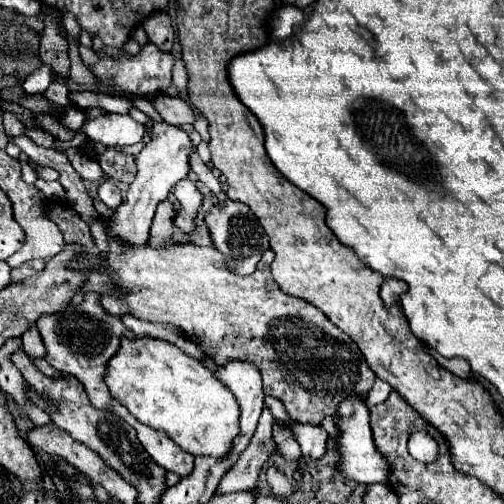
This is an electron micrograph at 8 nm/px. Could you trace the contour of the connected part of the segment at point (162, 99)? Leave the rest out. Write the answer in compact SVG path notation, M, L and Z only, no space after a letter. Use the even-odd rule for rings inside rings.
M156 94L152 100L152 106L158 110L164 122L172 126L182 126L182 124L192 124L194 122L194 112L192 106L178 98L178 96L166 96L166 94Z

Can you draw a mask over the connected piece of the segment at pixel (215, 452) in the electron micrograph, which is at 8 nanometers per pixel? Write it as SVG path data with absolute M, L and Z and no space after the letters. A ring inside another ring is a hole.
M122 338L120 350L106 364L106 386L130 414L166 432L182 450L222 458L238 436L238 404L234 394L196 358L168 340Z

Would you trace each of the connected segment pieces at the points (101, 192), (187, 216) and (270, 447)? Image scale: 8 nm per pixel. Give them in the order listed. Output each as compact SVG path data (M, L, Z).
M104 180L98 188L98 198L110 208L110 210L116 210L120 204L122 204L122 194L120 190L116 188L116 184L112 180Z
M184 178L184 180L180 180L180 182L176 184L174 196L176 196L178 202L182 204L182 212L180 212L180 216L176 218L176 224L180 226L182 232L188 234L188 232L192 230L192 226L194 226L192 220L194 220L200 204L202 204L202 194L196 190L194 182L190 182L188 178Z
M264 408L260 422L258 422L258 428L256 428L248 448L242 452L242 456L234 464L234 468L222 478L214 496L224 496L224 494L230 494L236 490L250 490L256 486L262 464L274 452L272 424L274 424L274 416L270 414L268 408Z

